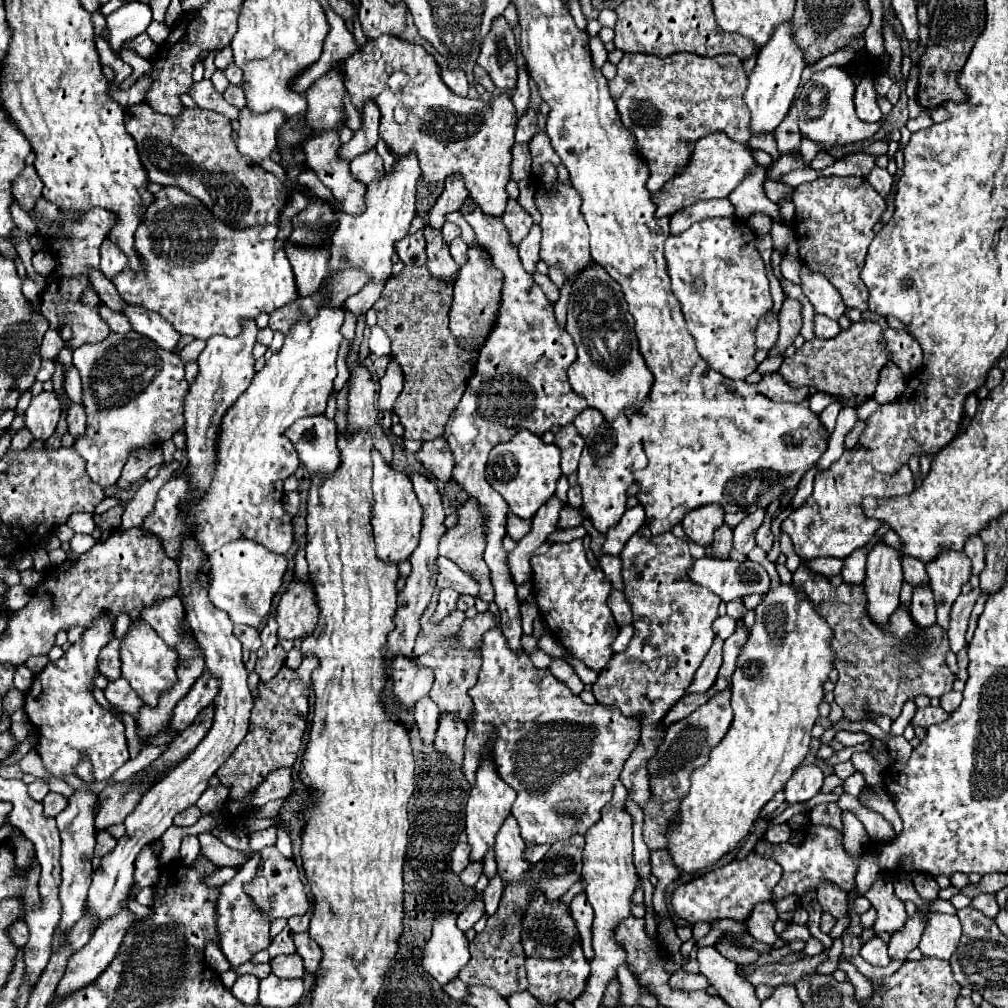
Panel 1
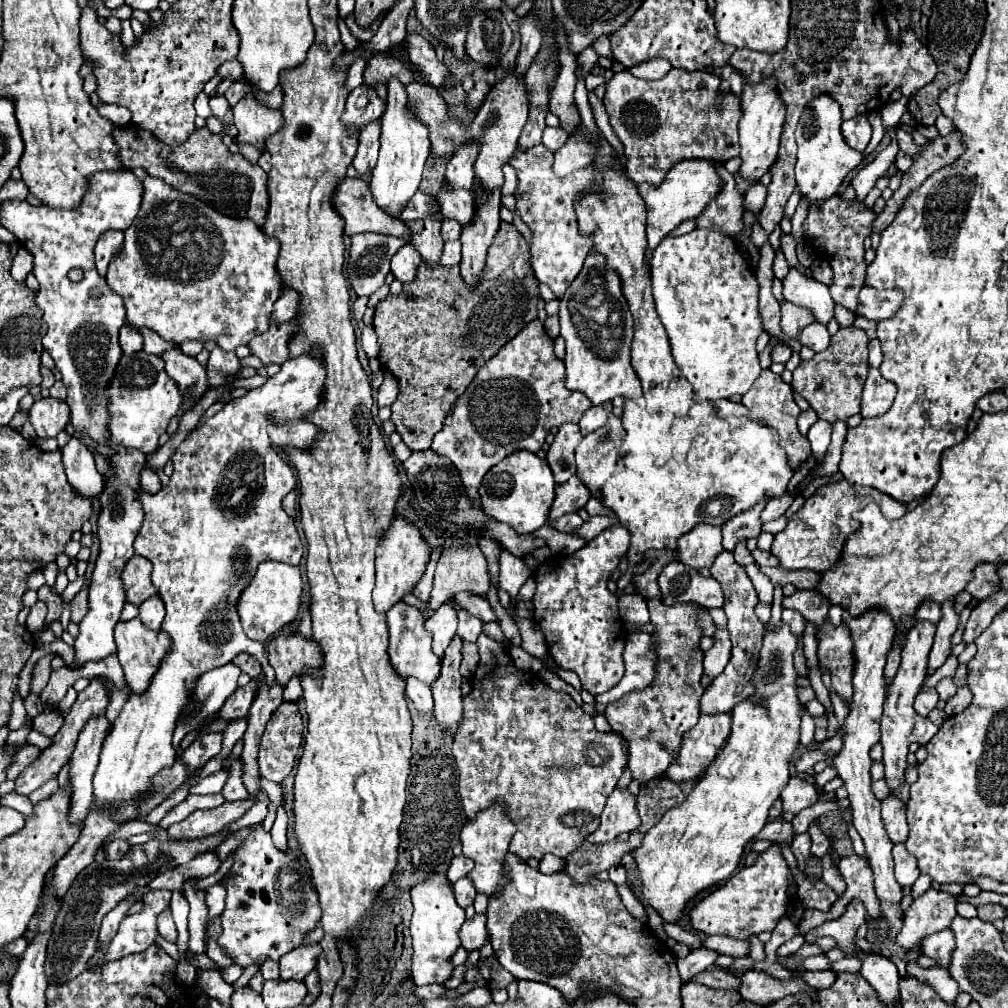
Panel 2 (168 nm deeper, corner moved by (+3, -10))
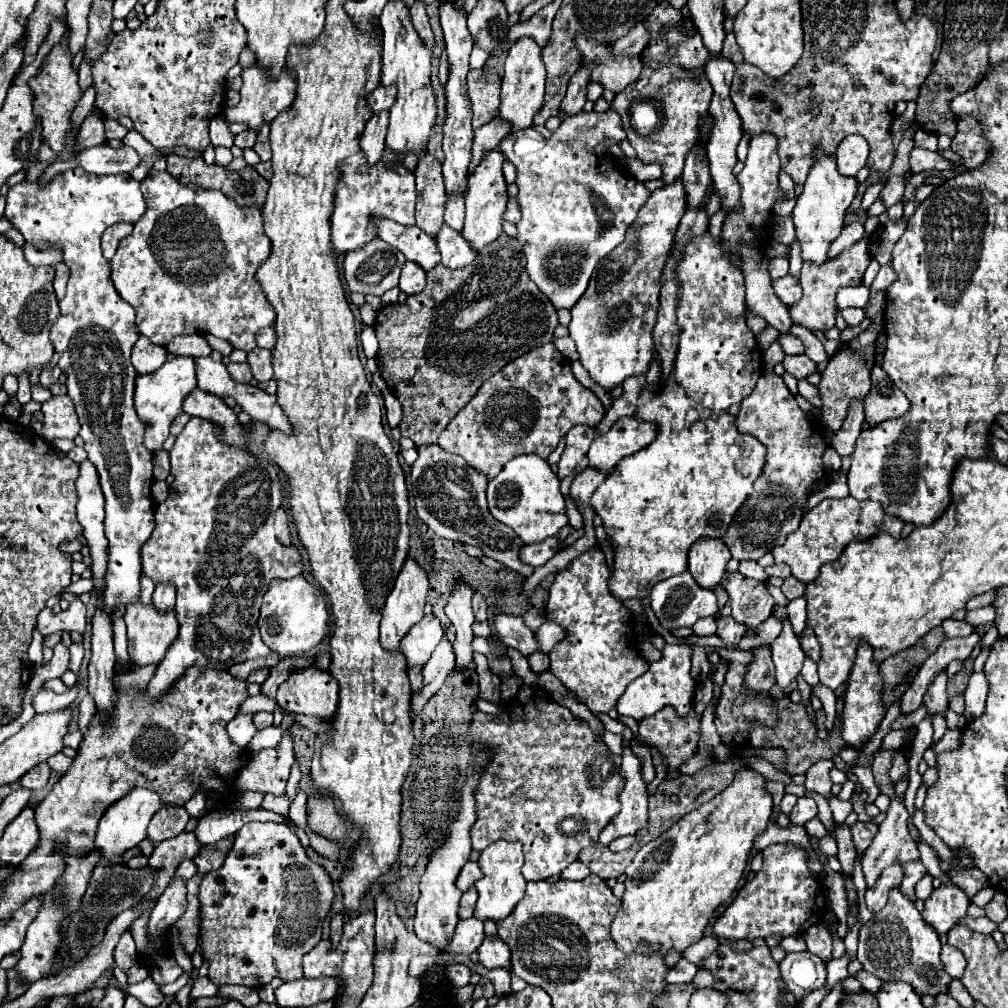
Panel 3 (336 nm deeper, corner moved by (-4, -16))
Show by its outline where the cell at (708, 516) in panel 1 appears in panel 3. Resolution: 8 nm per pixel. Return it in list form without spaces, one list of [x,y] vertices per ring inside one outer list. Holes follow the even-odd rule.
[[[699,538],[689,550],[689,572],[703,588],[713,588],[725,576],[731,552],[721,538]]]

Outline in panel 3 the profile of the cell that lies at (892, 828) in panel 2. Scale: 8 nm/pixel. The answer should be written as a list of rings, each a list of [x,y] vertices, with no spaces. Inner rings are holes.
[[[919,840],[919,842],[917,842],[917,848],[919,848],[921,862],[923,862],[923,866],[927,868],[927,872],[929,872],[933,878],[939,878],[939,874],[941,874],[939,854],[937,854],[925,840]]]

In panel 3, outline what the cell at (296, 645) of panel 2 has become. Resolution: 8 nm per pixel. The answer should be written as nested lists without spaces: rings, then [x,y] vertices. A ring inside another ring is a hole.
[[[315,664],[291,672],[291,676],[277,688],[281,708],[297,714],[317,716],[327,720],[337,708],[337,680]]]

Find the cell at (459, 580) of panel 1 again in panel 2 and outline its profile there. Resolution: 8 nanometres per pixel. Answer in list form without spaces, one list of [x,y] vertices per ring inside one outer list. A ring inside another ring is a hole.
[[[458,592],[458,594],[454,596],[454,600],[460,604],[460,608],[464,608],[464,610],[468,610],[470,614],[478,616],[484,624],[498,620],[496,614],[494,614],[494,610],[492,610],[492,606],[490,606],[488,600],[482,598],[482,596],[472,596],[470,592]]]

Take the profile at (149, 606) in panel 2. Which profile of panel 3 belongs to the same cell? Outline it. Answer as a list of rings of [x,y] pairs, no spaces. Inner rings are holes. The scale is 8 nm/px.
[[[157,584],[153,592],[153,606],[161,614],[171,612],[175,608],[175,588],[171,588],[171,584]]]

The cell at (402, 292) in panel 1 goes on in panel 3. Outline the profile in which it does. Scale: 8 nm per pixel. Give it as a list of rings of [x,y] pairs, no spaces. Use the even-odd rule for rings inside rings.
[[[501,234],[483,252],[477,254],[473,264],[459,270],[449,270],[437,264],[427,272],[427,286],[423,292],[407,298],[405,304],[387,304],[377,312],[375,332],[379,338],[379,372],[389,390],[403,406],[401,436],[411,438],[417,448],[437,444],[439,434],[457,416],[457,412],[477,394],[479,386],[499,372],[507,362],[523,352],[553,340],[557,326],[557,312],[547,296],[529,278],[523,252],[517,238]]]

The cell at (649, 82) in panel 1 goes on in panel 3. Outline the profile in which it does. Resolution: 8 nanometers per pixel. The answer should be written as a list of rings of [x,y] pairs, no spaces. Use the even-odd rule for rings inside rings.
[[[645,66],[639,80],[613,98],[611,108],[621,116],[623,130],[635,148],[637,158],[643,164],[659,164],[663,168],[661,180],[673,184],[683,172],[687,154],[701,142],[703,134],[699,132],[699,122],[707,114],[711,98],[713,88],[707,78],[695,78],[679,66],[659,70]]]

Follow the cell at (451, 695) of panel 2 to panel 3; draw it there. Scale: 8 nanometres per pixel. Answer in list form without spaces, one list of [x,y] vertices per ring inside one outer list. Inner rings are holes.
[[[459,584],[453,588],[453,596],[449,600],[449,604],[445,606],[445,614],[451,620],[453,628],[455,628],[455,642],[453,642],[453,650],[457,656],[457,672],[463,672],[471,662],[473,662],[473,630],[471,624],[475,622],[473,610],[471,610],[471,596],[473,592],[469,590],[469,586]]]

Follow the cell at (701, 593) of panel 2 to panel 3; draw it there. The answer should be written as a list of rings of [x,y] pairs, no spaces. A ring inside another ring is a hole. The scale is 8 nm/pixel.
[[[681,572],[669,580],[663,580],[663,582],[657,582],[653,588],[651,588],[651,608],[655,610],[659,622],[663,628],[679,628],[679,626],[687,626],[691,628],[699,618],[703,616],[713,616],[717,610],[719,610],[719,604],[717,604],[717,596],[713,594],[713,590],[707,590],[707,588],[701,588],[691,572]]]

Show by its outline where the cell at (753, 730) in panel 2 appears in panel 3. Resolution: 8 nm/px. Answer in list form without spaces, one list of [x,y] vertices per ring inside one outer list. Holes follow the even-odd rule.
[[[741,768],[723,792],[637,850],[625,870],[623,910],[611,926],[611,936],[623,952],[661,952],[665,956],[671,948],[683,952],[703,938],[713,912],[735,892],[755,836],[769,824],[773,796],[767,792],[767,782],[753,768]]]

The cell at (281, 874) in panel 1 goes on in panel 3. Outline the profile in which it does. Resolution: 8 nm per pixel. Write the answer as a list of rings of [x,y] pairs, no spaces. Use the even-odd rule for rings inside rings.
[[[245,824],[235,836],[225,864],[219,870],[209,872],[199,888],[199,900],[203,906],[203,922],[199,926],[203,936],[203,956],[211,960],[211,982],[259,988],[269,984],[275,976],[281,976],[283,982],[301,978],[301,958],[319,944],[321,926],[331,910],[333,898],[335,888],[329,874],[307,858],[299,838],[285,824]]]

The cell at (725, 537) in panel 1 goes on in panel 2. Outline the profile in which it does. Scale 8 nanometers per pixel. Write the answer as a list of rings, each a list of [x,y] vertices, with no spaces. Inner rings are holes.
[[[724,550],[722,554],[718,554],[710,572],[712,572],[712,578],[718,580],[724,590],[724,612],[728,618],[728,632],[730,632],[730,640],[732,640],[732,658],[730,658],[728,666],[724,668],[720,678],[714,678],[712,686],[704,692],[704,696],[700,700],[700,712],[718,714],[718,712],[730,712],[732,706],[744,702],[746,698],[750,698],[754,694],[752,670],[756,670],[756,658],[760,656],[760,642],[764,638],[766,628],[754,614],[754,608],[758,604],[758,592],[754,590],[752,580],[748,578],[744,566],[736,564],[732,552]]]

